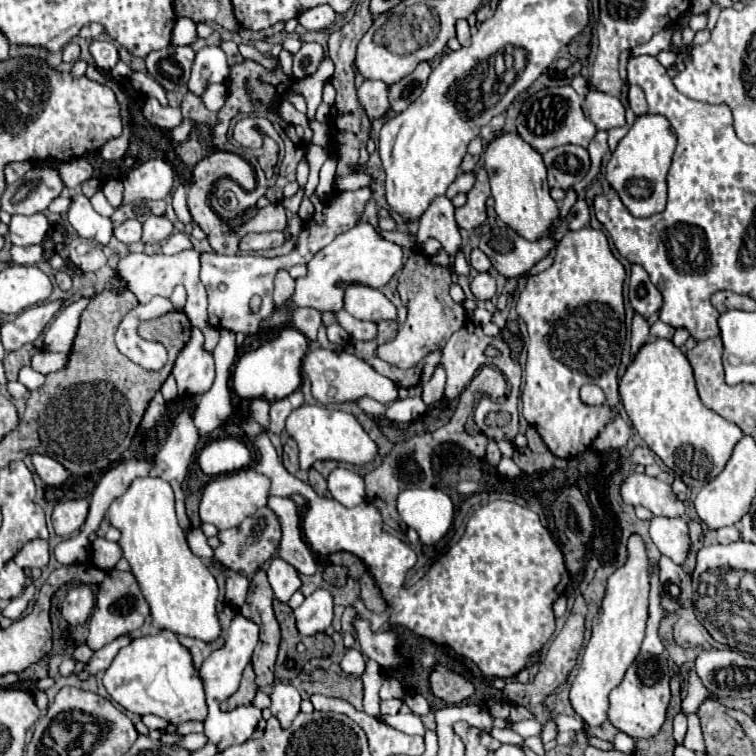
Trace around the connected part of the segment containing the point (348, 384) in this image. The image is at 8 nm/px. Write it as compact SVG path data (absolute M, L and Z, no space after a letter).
M317 348L305 354L303 358L303 372L309 376L311 380L311 392L313 398L319 404L341 404L341 402L355 402L363 396L373 398L381 404L391 404L397 400L399 390L397 384L387 380L385 376L381 376L379 372L375 372L375 368L371 368L371 364L367 364L365 360L359 360L357 356L339 350L333 352L329 348Z

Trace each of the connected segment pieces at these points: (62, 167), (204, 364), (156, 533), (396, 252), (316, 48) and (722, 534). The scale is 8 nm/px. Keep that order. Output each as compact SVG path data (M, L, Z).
M79 160L59 164L57 170L59 170L59 176L67 188L77 188L81 182L85 182L91 176L91 166L87 164L87 168L85 168Z
M199 328L191 330L191 340L185 344L177 362L173 366L173 376L179 386L179 396L199 396L207 392L215 378L215 364L213 354L203 348L203 334Z
M139 476L127 492L113 500L107 516L111 526L121 532L123 558L131 564L131 572L149 602L153 624L175 634L215 640L221 632L215 612L219 588L207 564L187 544L185 530L177 522L171 484L153 476Z
M357 224L355 228L339 234L327 248L317 252L307 264L307 276L297 280L293 296L283 304L275 306L275 312L263 320L263 330L283 328L293 320L293 310L297 308L315 308L319 312L339 312L343 310L343 292L341 284L367 284L371 288L385 286L395 272L403 266L401 246L387 242L377 236L371 224Z
M307 42L295 56L293 56L293 78L303 80L317 72L317 66L323 60L323 48L317 42Z
M735 526L719 528L719 542L721 544L731 544L731 542L737 542L737 540L739 540L739 530Z

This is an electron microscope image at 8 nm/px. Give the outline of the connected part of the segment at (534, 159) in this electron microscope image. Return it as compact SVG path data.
M501 132L485 144L485 170L489 172L491 196L497 216L527 240L541 240L559 218L557 202L549 194L547 172L539 152L531 148L517 132Z

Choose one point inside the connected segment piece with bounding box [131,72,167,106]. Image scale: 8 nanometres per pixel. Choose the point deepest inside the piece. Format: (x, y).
(141, 82)

